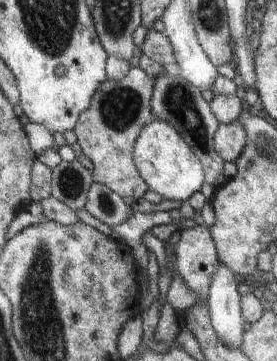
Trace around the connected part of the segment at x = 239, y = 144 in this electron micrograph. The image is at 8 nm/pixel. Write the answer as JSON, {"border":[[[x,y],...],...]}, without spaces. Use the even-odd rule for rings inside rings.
{"border":[[[239,120],[231,124],[219,124],[215,132],[215,151],[226,162],[236,161],[241,156],[247,140],[245,126]]]}

